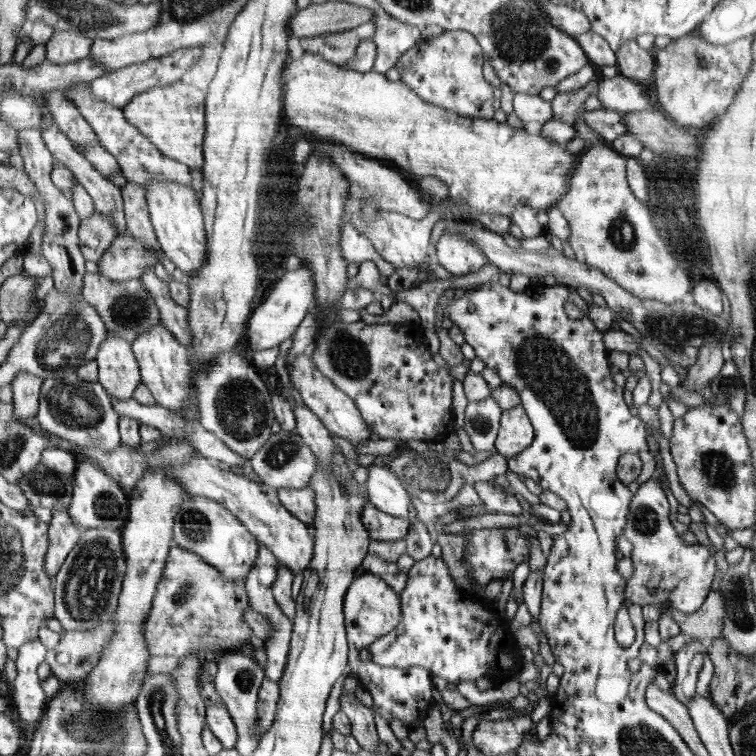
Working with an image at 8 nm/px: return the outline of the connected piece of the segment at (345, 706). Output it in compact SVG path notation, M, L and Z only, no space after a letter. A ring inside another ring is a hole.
M342 693L339 702L344 714L349 718L351 735L356 738L360 748L374 751L380 740L376 733L372 709L360 702L354 693Z

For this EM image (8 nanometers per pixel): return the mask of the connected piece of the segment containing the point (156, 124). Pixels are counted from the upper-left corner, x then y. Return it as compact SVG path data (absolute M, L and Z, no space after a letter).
M223 42L199 44L202 46L200 60L188 69L180 80L164 86L149 88L122 108L124 117L135 126L164 156L170 157L193 170L201 170L206 163L204 139L207 134L206 98L218 67L220 54L224 51Z

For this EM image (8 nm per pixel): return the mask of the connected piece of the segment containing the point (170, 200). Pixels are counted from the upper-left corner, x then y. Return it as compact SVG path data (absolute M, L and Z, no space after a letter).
M149 181L142 186L146 189L146 199L148 199L148 211L150 211L150 222L155 230L160 248L187 277L198 272L207 263L207 229L206 219L203 216L202 206L196 192L190 186L178 185L173 181Z

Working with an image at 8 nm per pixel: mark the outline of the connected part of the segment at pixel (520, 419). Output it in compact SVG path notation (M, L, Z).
M522 406L503 412L495 448L506 460L514 459L534 443L534 426L528 418Z

